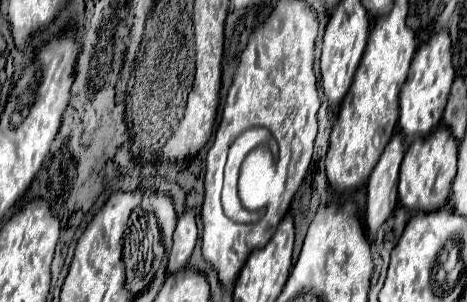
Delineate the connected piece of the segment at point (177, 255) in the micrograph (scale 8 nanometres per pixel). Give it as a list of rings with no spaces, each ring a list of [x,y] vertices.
[[[186,211],[184,215],[178,217],[178,225],[174,231],[174,245],[172,245],[170,259],[168,259],[170,273],[176,273],[188,265],[196,239],[198,239],[198,227],[196,227],[194,211]]]

